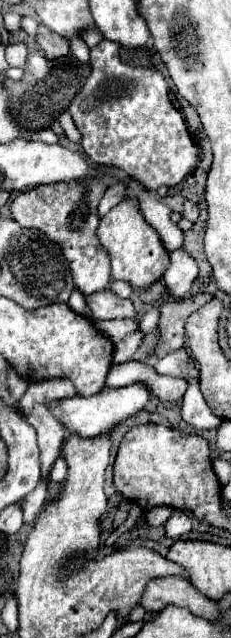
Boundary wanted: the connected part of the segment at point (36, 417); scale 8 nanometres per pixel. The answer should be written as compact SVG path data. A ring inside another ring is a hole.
M44 379L44 381L32 381L28 391L22 395L20 399L20 405L22 405L22 411L26 415L26 421L36 429L36 435L38 435L38 449L40 449L40 461L42 461L42 477L48 477L50 469L52 469L52 463L58 459L58 451L64 443L64 435L66 435L66 427L48 411L48 403L52 401L60 401L60 399L66 399L66 397L76 397L76 387L68 381L68 379Z

